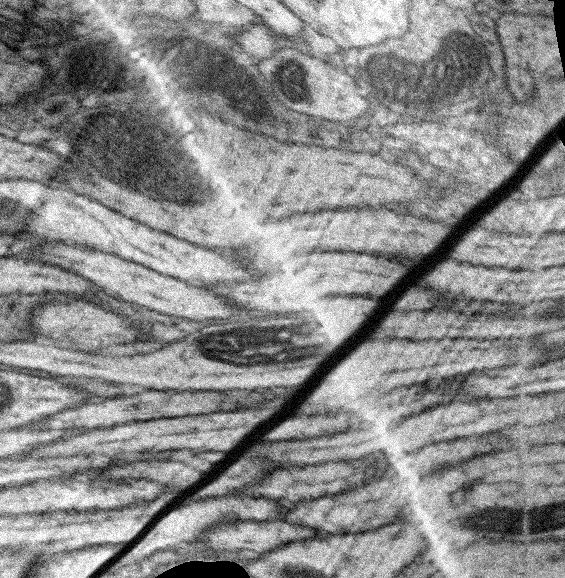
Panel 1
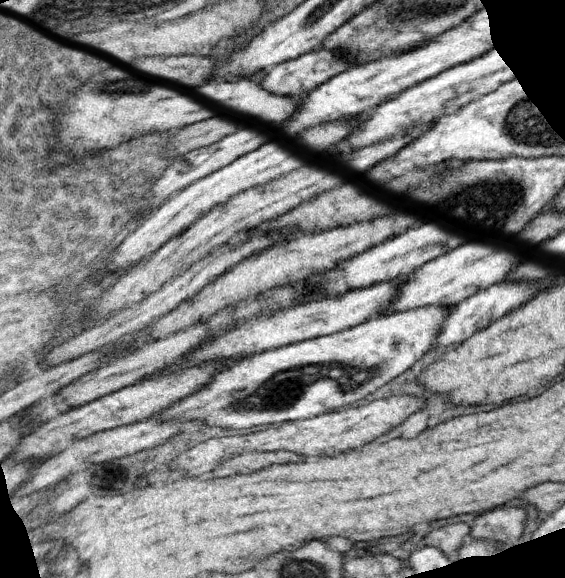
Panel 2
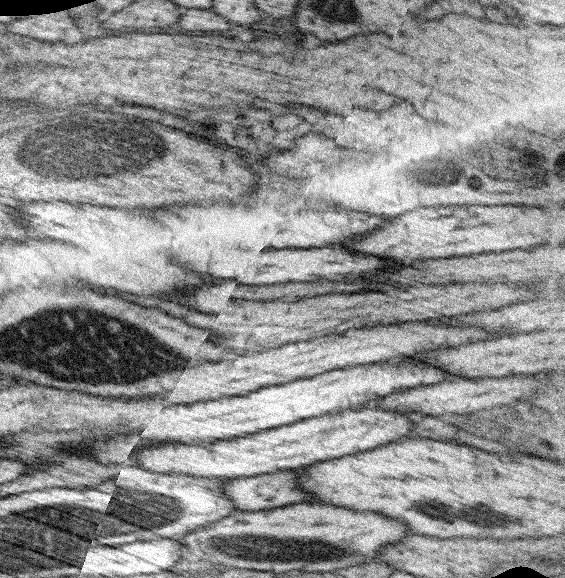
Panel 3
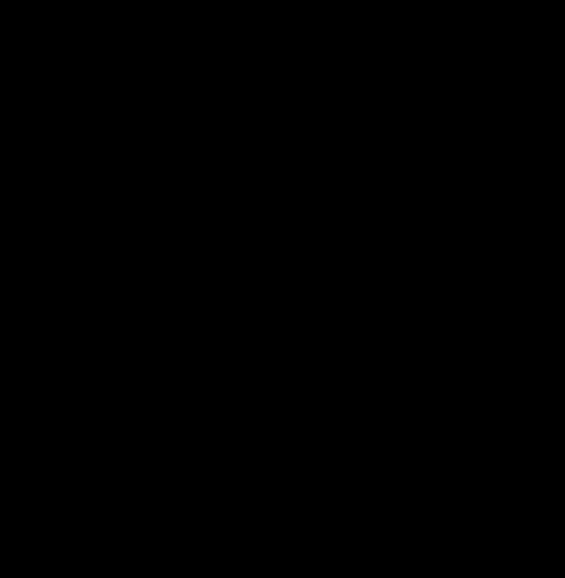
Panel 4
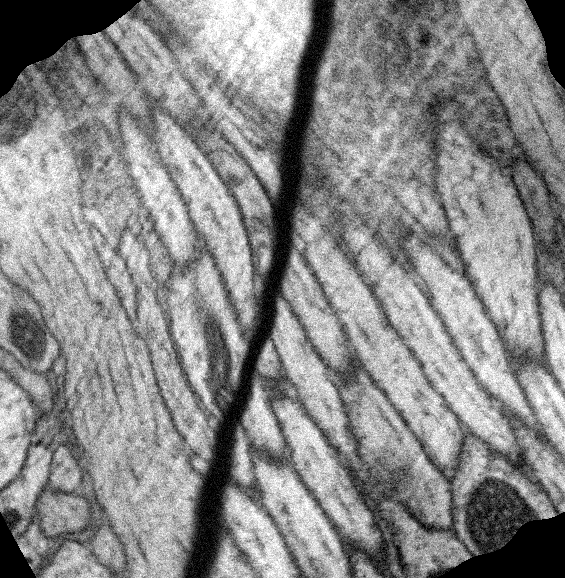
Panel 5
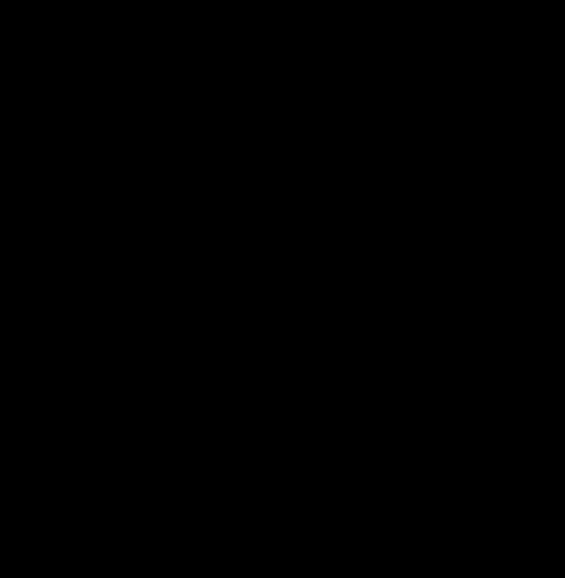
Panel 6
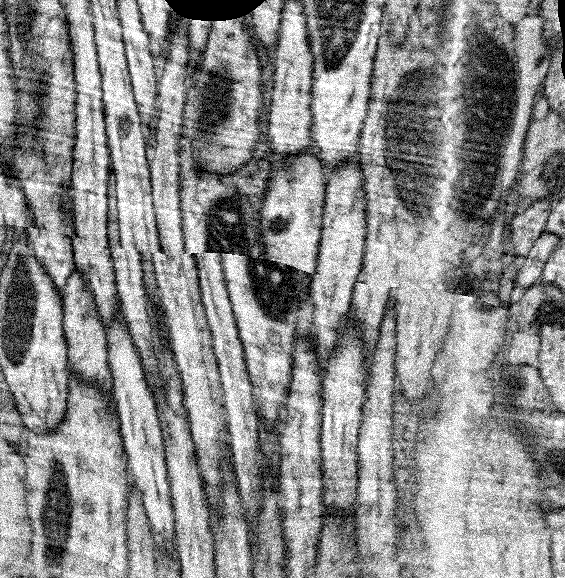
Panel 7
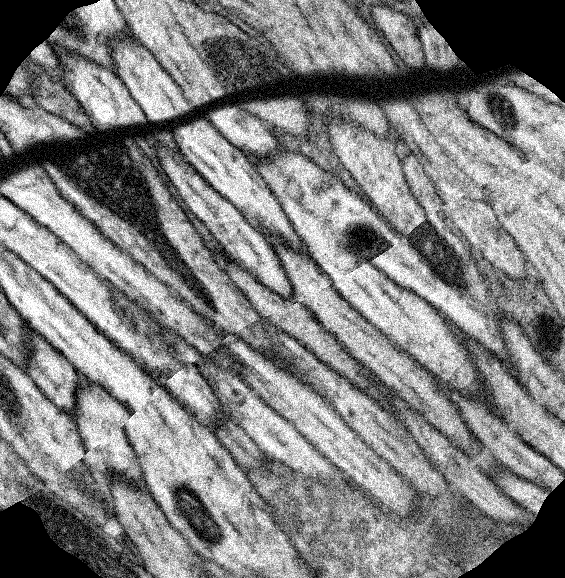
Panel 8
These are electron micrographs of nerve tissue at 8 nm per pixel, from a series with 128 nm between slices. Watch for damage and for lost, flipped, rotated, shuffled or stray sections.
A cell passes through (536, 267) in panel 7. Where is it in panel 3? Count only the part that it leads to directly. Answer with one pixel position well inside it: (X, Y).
(235, 4)

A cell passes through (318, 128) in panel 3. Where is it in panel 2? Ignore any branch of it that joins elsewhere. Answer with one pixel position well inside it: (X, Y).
(246, 462)

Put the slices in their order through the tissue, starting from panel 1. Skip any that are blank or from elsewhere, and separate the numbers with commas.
1, 7, 3, 8, 2, 5

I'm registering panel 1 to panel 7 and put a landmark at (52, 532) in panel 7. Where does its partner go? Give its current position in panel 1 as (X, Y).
(487, 525)

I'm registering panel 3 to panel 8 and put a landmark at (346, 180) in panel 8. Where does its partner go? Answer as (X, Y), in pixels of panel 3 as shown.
(270, 183)

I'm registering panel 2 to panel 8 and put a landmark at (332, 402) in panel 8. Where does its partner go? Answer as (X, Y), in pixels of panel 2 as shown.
(147, 264)

